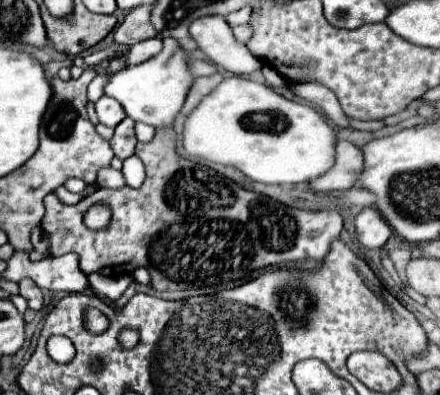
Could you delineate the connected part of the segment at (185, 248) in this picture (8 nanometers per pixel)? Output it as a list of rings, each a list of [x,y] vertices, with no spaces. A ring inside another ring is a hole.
[[[159,127],[155,129],[155,135],[149,143],[137,143],[137,157],[143,161],[147,171],[147,177],[141,189],[99,187],[95,193],[81,199],[77,205],[65,205],[57,199],[55,193],[49,193],[45,197],[45,215],[41,219],[41,227],[51,233],[53,255],[65,255],[71,251],[77,253],[81,257],[81,271],[85,275],[99,273],[105,267],[123,267],[123,265],[147,267],[153,289],[181,291],[181,289],[187,289],[187,285],[191,289],[191,287],[203,287],[203,285],[215,287],[215,285],[227,285],[227,283],[241,283],[265,267],[283,267],[283,265],[295,265],[303,261],[321,263],[331,249],[331,243],[341,235],[343,219],[337,211],[313,213],[313,211],[291,209],[281,205],[279,201],[241,189],[235,181],[215,173],[213,169],[203,167],[189,159],[181,159],[175,151],[175,143],[177,143],[177,135],[173,127]],[[99,201],[111,207],[113,219],[107,229],[91,231],[83,225],[83,213],[89,209],[89,205],[95,205]],[[159,243],[163,243],[163,249],[167,249],[159,257],[159,259],[165,257],[165,261],[161,263],[159,259],[153,257],[155,247],[159,247]]]

